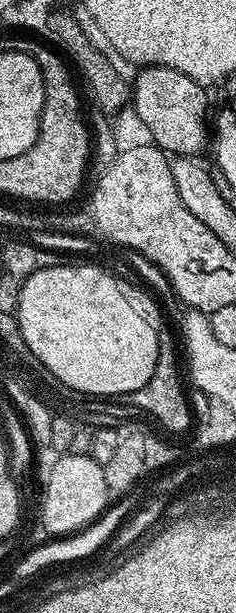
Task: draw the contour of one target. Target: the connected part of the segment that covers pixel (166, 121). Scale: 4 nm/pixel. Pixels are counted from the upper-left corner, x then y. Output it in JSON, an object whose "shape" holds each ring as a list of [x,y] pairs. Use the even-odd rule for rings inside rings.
{"shape":[[[149,65],[141,68],[140,73],[130,85],[130,105],[136,108],[136,117],[144,124],[151,140],[169,155],[200,155],[210,141],[210,105],[205,86],[199,85],[194,79],[182,75],[182,71],[174,71],[170,67]]]}

